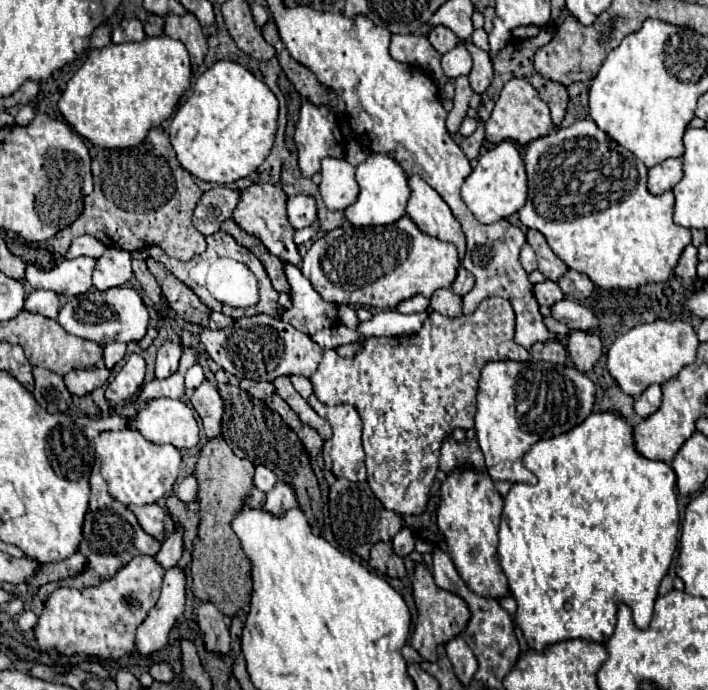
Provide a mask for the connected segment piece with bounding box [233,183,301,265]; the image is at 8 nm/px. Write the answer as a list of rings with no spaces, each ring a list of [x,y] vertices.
[[[259,183],[259,185],[251,185],[247,189],[243,189],[241,201],[233,213],[233,219],[237,225],[241,225],[247,233],[257,235],[263,245],[277,255],[281,261],[299,265],[301,263],[301,255],[299,249],[293,241],[293,233],[295,229],[291,227],[289,219],[287,219],[287,195],[283,193],[283,189],[279,185],[269,185],[269,183]]]

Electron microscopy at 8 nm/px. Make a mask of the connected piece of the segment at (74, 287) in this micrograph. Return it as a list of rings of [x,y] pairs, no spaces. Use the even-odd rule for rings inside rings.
[[[77,257],[75,261],[61,261],[51,271],[41,271],[35,265],[27,265],[25,279],[33,289],[51,289],[61,295],[81,295],[91,287],[91,275],[95,259]]]

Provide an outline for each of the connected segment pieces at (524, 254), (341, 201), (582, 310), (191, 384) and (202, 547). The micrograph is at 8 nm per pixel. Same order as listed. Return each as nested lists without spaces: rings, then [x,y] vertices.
[[[525,243],[523,245],[523,249],[521,249],[521,265],[523,265],[523,269],[527,271],[527,273],[531,273],[531,271],[535,271],[537,269],[537,261],[535,261],[535,253],[533,253],[533,249]]]
[[[325,157],[321,161],[319,191],[329,211],[343,211],[359,195],[359,185],[355,181],[355,167],[345,159]]]
[[[563,299],[563,301],[555,303],[551,307],[551,315],[557,321],[565,323],[567,327],[579,329],[579,331],[589,331],[589,329],[595,329],[599,325],[599,319],[595,317],[595,313],[591,309],[583,307],[577,301],[571,301],[571,299]]]
[[[195,363],[195,365],[185,373],[185,387],[187,387],[187,389],[195,389],[195,387],[199,387],[199,385],[203,383],[203,379],[205,379],[203,369],[201,369],[199,363]]]
[[[221,435],[209,439],[195,463],[193,477],[197,479],[199,501],[199,531],[193,541],[193,561],[189,565],[193,577],[193,595],[201,601],[211,601],[223,615],[233,617],[239,609],[249,605],[251,599],[251,563],[247,561],[239,539],[231,533],[231,517],[243,505],[245,495],[253,487],[253,463],[237,457]]]

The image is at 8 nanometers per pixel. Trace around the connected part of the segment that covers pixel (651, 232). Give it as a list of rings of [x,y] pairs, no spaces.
[[[583,119],[573,123],[571,127],[561,127],[541,139],[535,139],[527,145],[525,151],[525,169],[527,169],[527,177],[529,177],[529,197],[525,207],[519,211],[519,219],[521,223],[525,223],[529,229],[537,229],[545,235],[549,247],[553,249],[553,253],[567,263],[569,269],[581,271],[585,273],[597,287],[601,289],[637,289],[639,285],[647,285],[647,283],[657,283],[657,281],[667,281],[673,275],[673,269],[677,265],[679,255],[683,253],[683,249],[691,243],[691,231],[685,227],[679,227],[673,223],[673,193],[667,191],[663,195],[651,195],[647,191],[647,167],[625,147],[621,147],[619,143],[615,143],[613,139],[609,139],[591,119]]]

